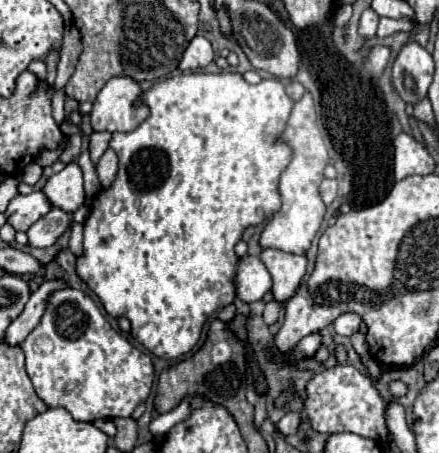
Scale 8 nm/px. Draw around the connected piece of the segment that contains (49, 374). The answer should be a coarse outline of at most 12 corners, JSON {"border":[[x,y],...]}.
{"border":[[51,296],[21,348],[75,420],[131,416],[151,358],[91,296]]}

